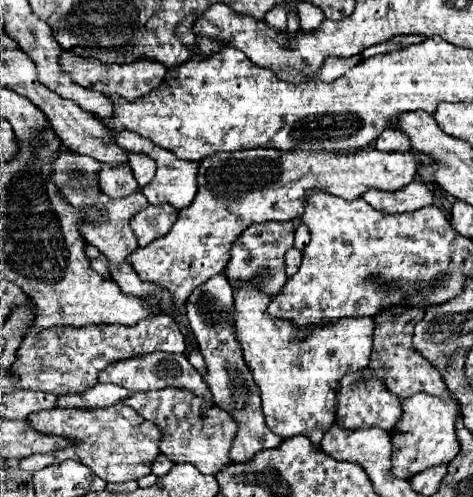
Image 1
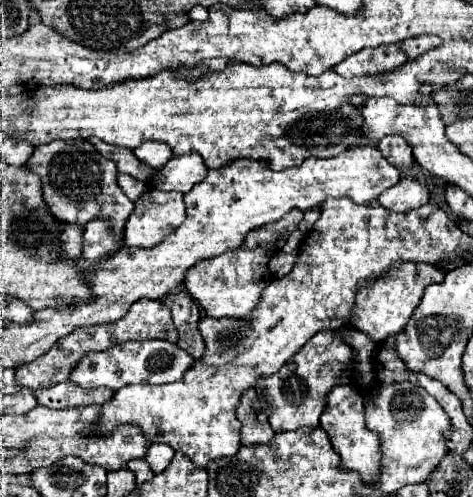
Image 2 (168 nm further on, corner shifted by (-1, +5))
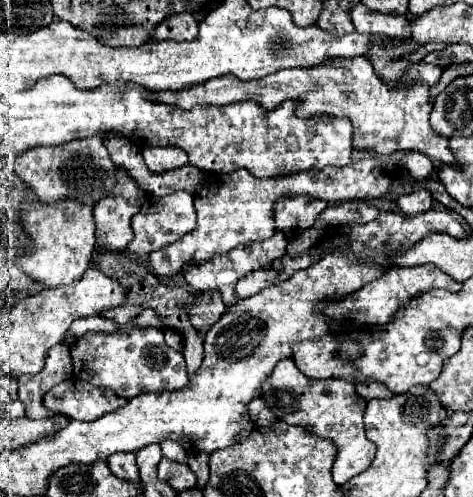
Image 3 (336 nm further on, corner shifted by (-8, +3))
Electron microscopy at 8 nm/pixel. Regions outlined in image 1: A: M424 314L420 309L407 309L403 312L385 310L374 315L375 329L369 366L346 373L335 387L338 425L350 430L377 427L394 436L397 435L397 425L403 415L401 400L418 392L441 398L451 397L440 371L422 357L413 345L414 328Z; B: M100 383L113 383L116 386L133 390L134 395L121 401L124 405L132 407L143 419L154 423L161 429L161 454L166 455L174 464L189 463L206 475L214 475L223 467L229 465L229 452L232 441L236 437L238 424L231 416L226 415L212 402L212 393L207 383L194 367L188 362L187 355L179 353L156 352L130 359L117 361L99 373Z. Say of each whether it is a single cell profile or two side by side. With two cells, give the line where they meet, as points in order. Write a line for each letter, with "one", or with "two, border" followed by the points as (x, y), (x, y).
A: two, border (369, 367), (376, 371), (384, 385), (400, 400)
B: two, border (134, 392), (167, 387), (183, 388), (211, 402)

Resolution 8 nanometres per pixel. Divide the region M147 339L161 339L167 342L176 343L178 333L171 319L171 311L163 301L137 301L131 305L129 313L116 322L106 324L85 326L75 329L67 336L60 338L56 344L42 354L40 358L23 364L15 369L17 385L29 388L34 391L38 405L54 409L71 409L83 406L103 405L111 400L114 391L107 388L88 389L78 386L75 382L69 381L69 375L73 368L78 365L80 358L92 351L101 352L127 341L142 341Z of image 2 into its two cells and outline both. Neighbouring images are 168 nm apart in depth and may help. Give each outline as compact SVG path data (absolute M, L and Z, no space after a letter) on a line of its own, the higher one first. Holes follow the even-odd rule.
M161 300L137 301L136 304L131 305L129 313L116 322L106 322L106 324L85 326L73 330L67 336L60 338L46 354L42 354L40 358L15 369L17 385L34 391L49 388L49 386L57 385L59 382L69 381L69 375L73 368L78 365L80 358L84 357L86 353L105 351L111 346L123 344L127 341L147 339L161 339L171 343L176 343L178 340L178 333L173 324L173 319L171 319L171 311Z
M59 382L49 388L34 390L38 405L54 409L71 409L83 406L103 405L111 400L114 391L107 388L88 389L75 382Z

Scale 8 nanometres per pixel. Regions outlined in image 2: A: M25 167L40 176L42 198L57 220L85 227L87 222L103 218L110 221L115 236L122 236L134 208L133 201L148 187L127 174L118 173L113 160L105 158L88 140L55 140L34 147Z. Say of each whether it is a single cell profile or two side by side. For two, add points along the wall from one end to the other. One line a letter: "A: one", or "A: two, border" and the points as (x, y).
A: two, border (118, 173), (116, 175), (117, 184), (132, 201)

